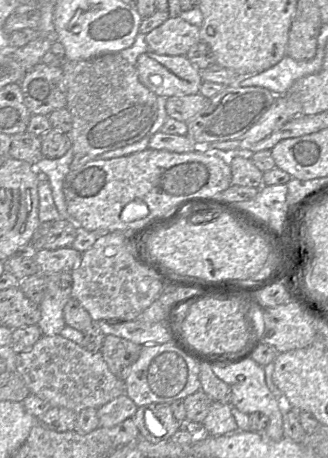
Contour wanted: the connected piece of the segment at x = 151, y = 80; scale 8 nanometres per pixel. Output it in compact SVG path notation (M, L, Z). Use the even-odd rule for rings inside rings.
M141 54L136 63L140 82L157 96L194 95L203 83L200 70L185 56Z

